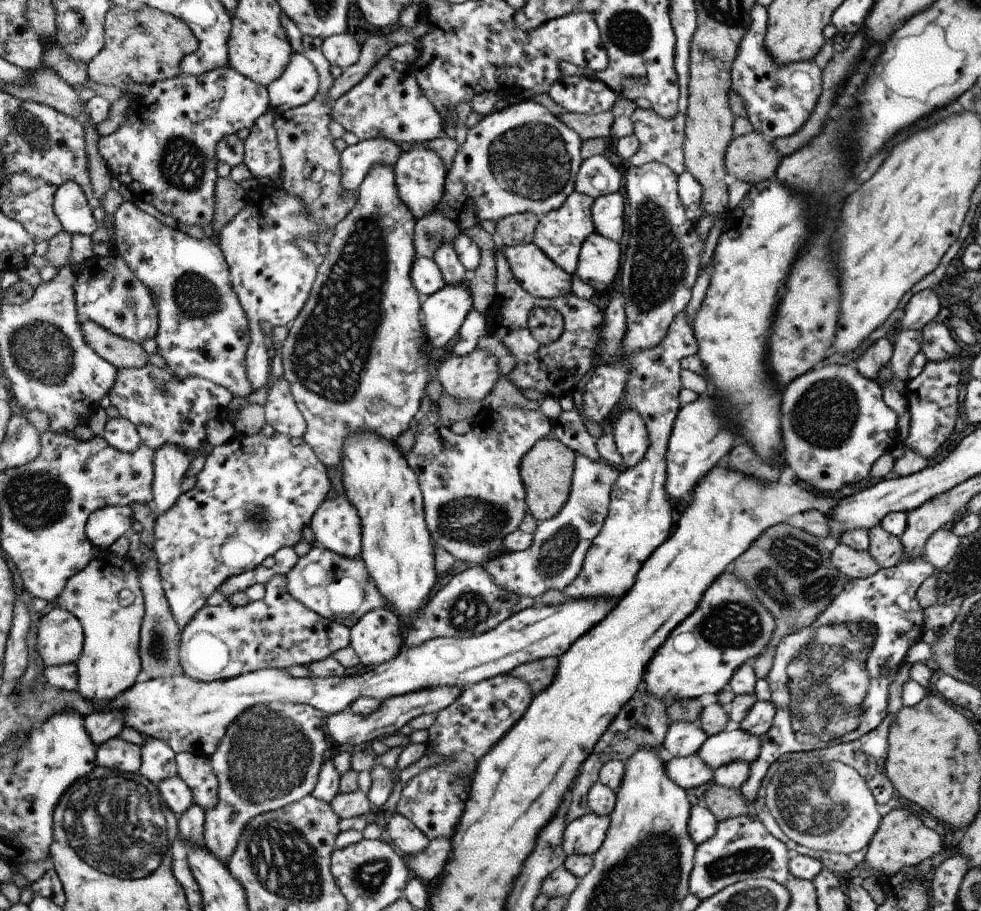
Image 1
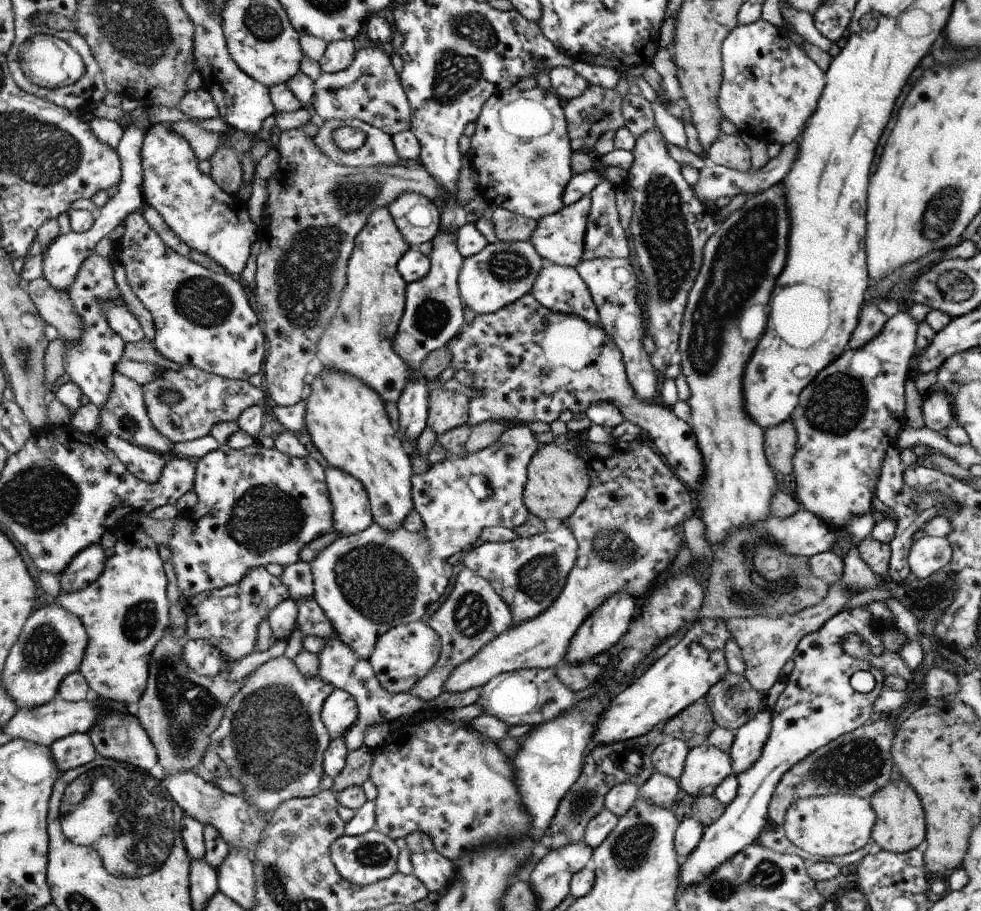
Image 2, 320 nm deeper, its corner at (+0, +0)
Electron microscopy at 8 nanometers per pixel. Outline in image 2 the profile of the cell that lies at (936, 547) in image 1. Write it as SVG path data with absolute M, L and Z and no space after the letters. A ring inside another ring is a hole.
M924 535L912 543L907 561L911 572L925 579L946 567L952 557L953 548L946 537Z

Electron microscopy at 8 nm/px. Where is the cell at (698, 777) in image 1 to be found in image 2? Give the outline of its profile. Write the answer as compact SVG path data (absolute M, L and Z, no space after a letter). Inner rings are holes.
M654 771L652 776L639 787L639 794L644 800L652 805L660 805L670 808L678 796L678 782L675 778L666 776L664 773Z

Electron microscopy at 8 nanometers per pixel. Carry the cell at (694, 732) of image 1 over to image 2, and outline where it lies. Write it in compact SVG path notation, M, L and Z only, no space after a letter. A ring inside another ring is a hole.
M668 737L658 748L654 749L651 761L656 771L678 780L679 776L684 774L690 750L691 748L682 739Z

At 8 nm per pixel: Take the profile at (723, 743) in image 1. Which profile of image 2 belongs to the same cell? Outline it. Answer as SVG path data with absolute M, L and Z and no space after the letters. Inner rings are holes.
M705 742L687 755L684 774L679 776L680 784L690 796L708 796L733 774L732 767L730 754Z

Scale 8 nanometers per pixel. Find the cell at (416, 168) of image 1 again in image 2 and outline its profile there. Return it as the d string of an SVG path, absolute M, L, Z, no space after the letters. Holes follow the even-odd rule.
M403 192L387 208L412 248L431 242L439 234L442 212L423 194Z

